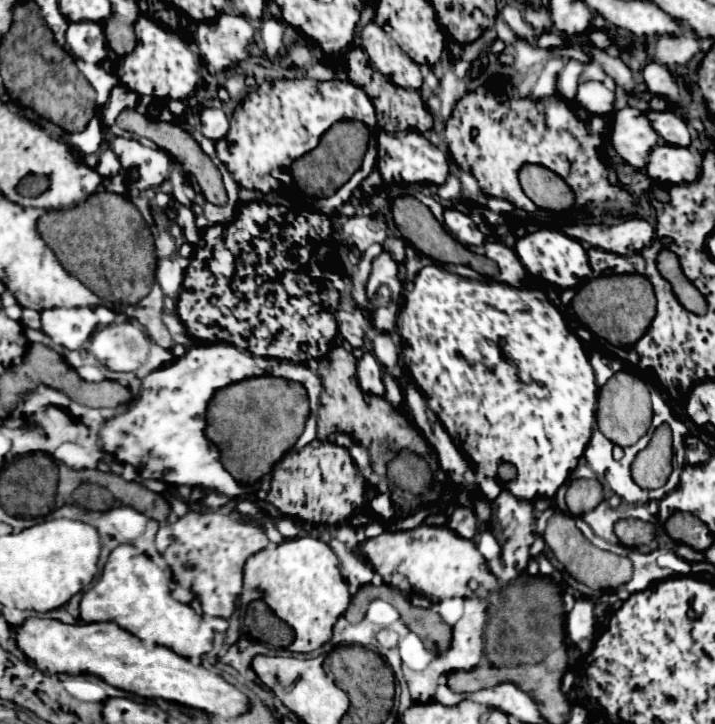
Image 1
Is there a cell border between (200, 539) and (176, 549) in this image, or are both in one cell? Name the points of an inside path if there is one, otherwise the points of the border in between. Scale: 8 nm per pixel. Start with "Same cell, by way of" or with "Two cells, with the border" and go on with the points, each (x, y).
Same cell, by way of (179, 548)

